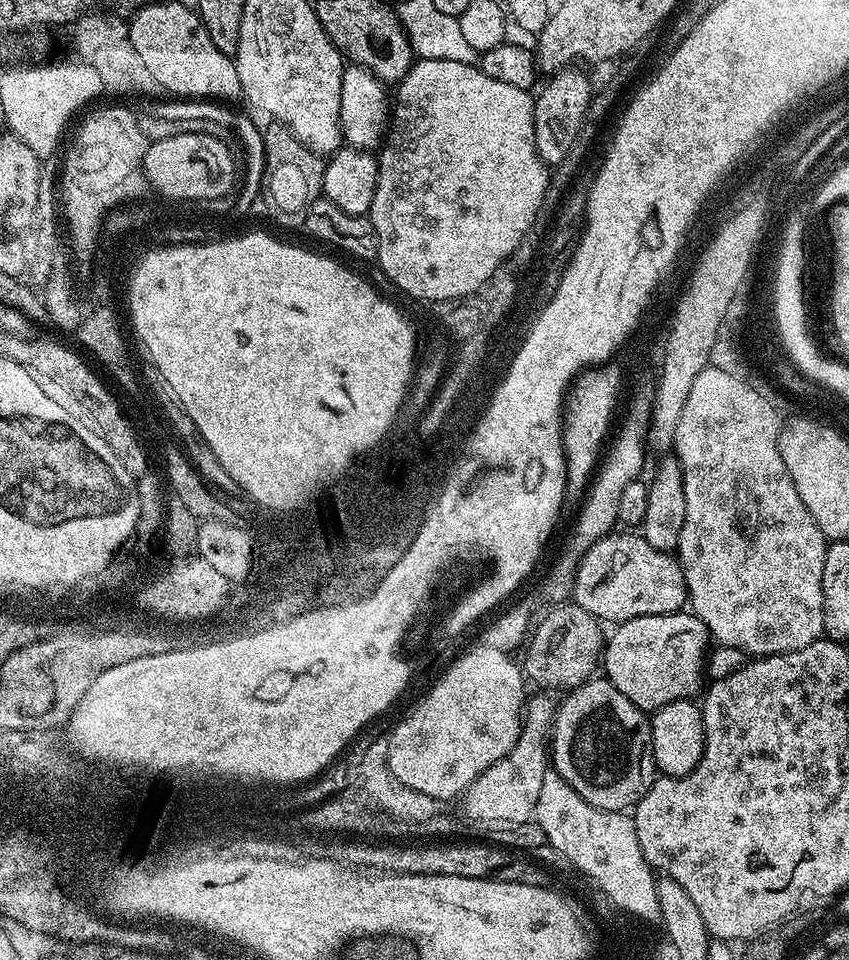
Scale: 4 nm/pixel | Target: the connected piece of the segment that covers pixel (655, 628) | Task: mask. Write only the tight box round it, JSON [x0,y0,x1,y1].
[602,611,710,713]

